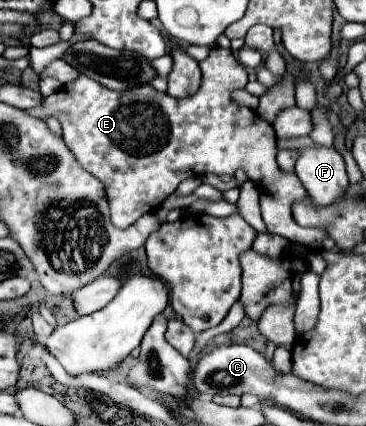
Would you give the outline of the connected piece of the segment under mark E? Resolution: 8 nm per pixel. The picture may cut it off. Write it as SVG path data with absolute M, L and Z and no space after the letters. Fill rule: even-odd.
M213 47L209 57L201 61L199 67L203 73L201 87L185 99L177 99L167 93L155 91L151 85L133 87L133 91L109 91L107 87L101 87L101 83L85 75L79 75L79 79L75 79L73 83L67 83L53 95L45 97L45 105L33 111L47 111L47 117L59 119L63 127L65 145L69 147L69 151L73 151L77 163L81 163L85 171L101 179L101 183L105 185L109 209L111 209L111 221L119 229L133 225L143 213L155 211L177 189L177 185L191 175L215 173L215 175L233 177L237 169L243 169L249 181L261 185L259 204L267 231L277 233L289 239L291 243L305 245L309 249L321 249L321 239L325 237L325 233L321 229L299 227L291 217L293 201L305 199L307 191L295 173L279 169L275 161L277 147L275 147L273 127L267 121L259 119L253 109L249 107L243 109L239 103L233 103L231 93L247 85L245 67L233 57L229 49L223 47Z

